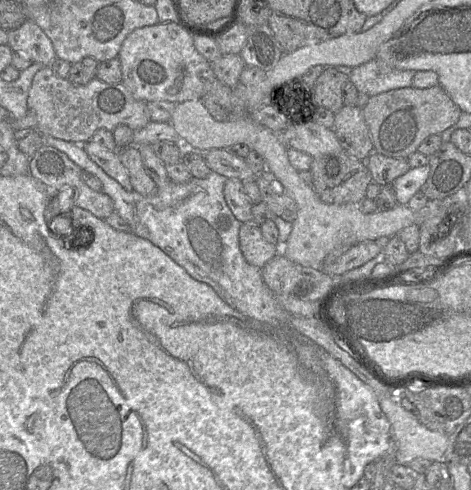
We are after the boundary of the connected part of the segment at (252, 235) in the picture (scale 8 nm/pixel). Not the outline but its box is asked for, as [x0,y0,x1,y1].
[239,222,281,268]

